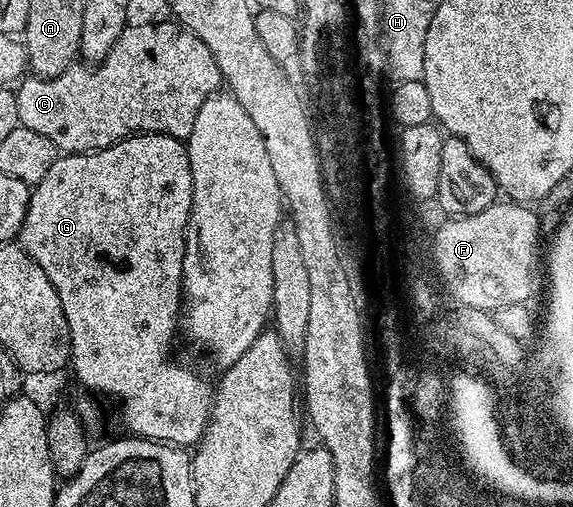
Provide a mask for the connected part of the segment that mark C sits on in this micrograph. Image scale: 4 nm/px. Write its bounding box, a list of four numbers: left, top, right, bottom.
[16,20,222,154]

